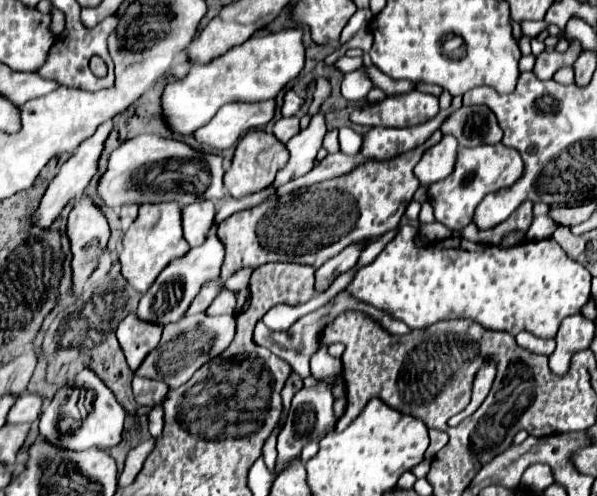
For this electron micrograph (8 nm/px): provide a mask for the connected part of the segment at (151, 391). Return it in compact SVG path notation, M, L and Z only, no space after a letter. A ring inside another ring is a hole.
M134 377L134 399L138 405L146 405L146 407L156 407L166 399L168 387L162 381L154 381L154 379L144 379L144 377Z

